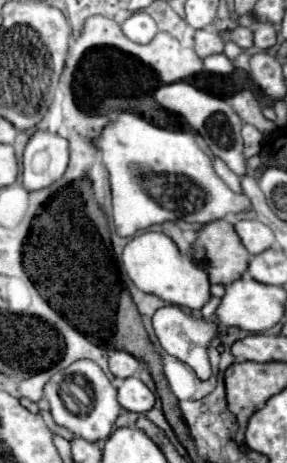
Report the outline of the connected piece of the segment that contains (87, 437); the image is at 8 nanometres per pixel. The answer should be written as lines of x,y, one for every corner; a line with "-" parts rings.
86,359
76,361
70,367
52,375
52,379
44,387
44,397
50,403
50,413
54,421
72,431
74,437
82,437
84,441
90,443
108,439
120,415
120,405
116,401
116,387
110,383
110,379
96,363

